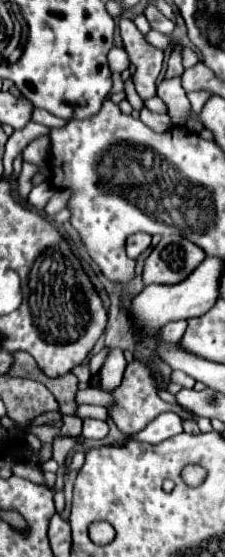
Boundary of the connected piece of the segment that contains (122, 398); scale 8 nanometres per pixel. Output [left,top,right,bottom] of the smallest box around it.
[110,361,196,435]

